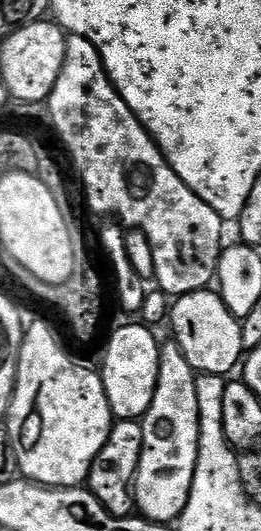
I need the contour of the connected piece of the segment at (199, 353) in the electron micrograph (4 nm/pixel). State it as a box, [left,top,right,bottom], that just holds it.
[169,290,245,377]

